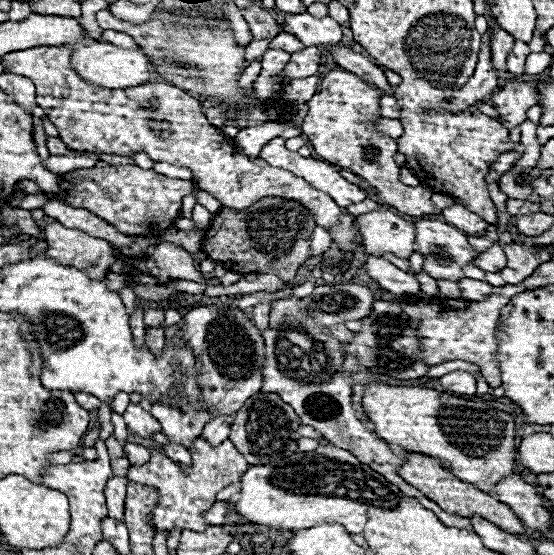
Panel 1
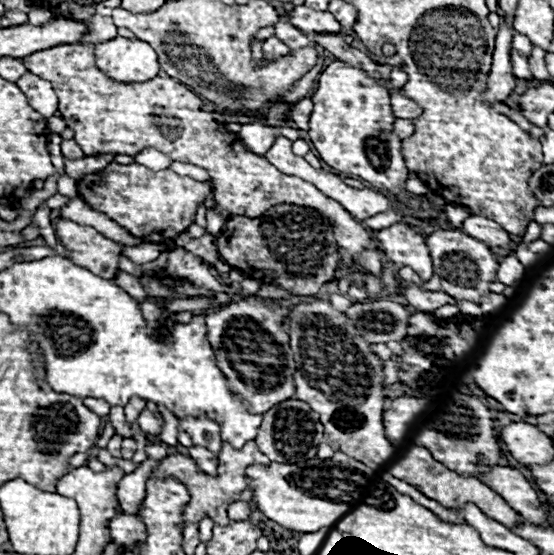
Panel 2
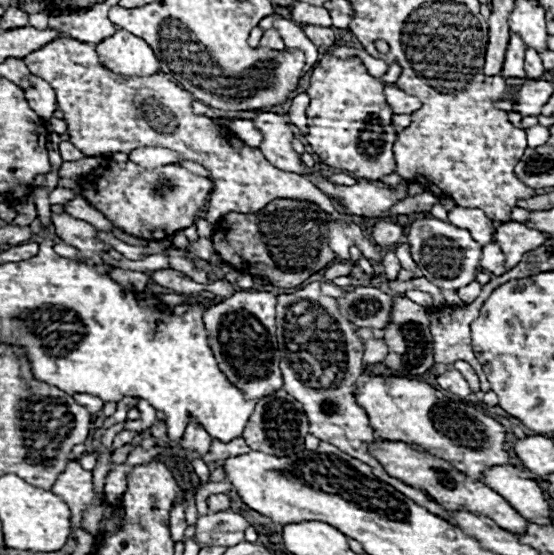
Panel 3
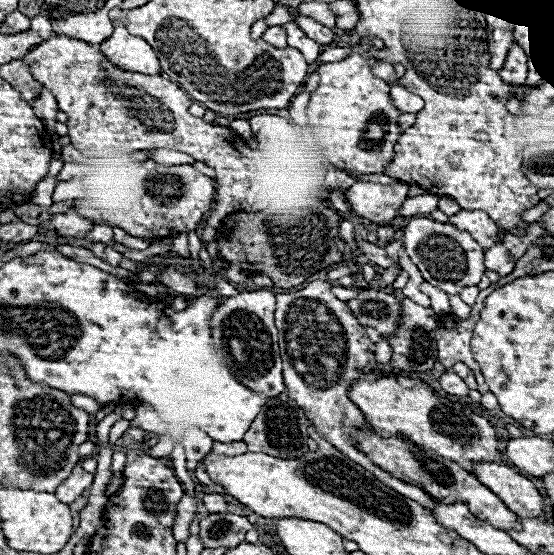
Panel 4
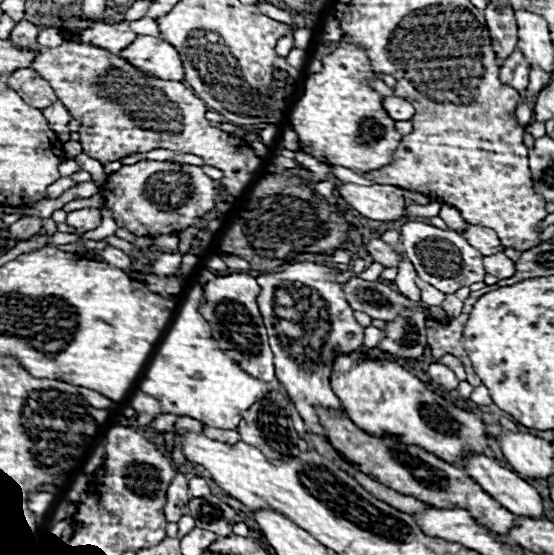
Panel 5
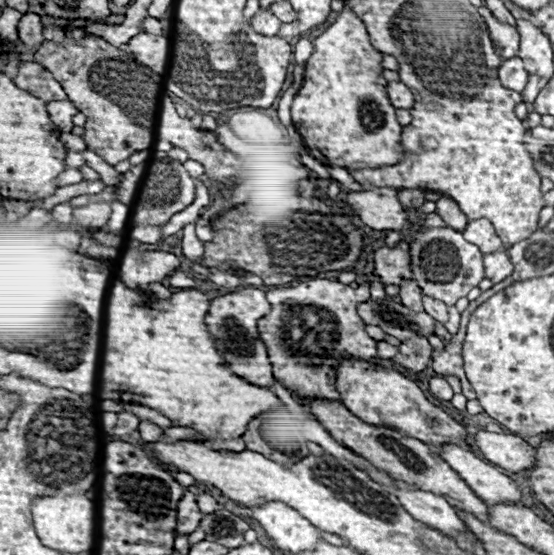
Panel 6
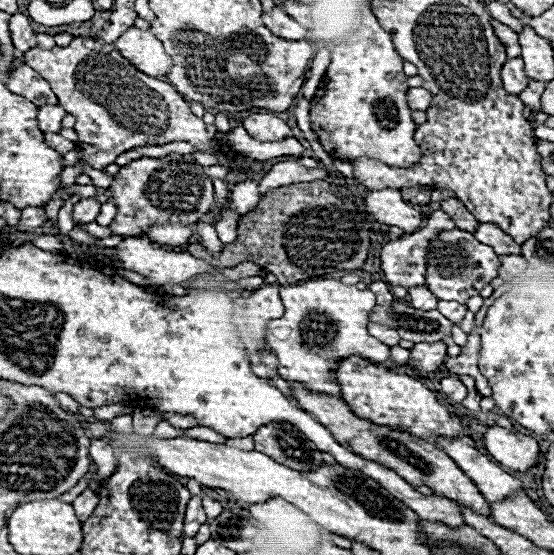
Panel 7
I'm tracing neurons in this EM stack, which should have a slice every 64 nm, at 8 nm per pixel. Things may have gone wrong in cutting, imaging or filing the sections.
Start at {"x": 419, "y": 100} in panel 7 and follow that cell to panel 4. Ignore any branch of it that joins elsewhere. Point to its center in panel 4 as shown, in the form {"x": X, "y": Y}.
{"x": 407, "y": 102}

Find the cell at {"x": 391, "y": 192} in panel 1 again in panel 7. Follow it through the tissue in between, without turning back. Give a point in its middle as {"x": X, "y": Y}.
{"x": 361, "y": 111}

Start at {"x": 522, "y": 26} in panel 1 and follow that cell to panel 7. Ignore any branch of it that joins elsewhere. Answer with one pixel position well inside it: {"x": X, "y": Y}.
{"x": 538, "y": 55}

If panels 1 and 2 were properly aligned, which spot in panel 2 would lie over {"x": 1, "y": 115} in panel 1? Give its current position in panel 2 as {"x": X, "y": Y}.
{"x": 17, "y": 114}

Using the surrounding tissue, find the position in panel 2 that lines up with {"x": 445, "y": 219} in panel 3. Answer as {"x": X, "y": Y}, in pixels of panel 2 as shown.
{"x": 462, "y": 231}

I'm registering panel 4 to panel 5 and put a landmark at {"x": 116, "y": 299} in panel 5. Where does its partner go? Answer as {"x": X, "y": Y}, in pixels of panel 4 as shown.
{"x": 108, "y": 301}

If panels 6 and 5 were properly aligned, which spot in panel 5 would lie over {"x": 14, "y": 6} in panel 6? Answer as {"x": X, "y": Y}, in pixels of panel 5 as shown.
{"x": 11, "y": 14}

